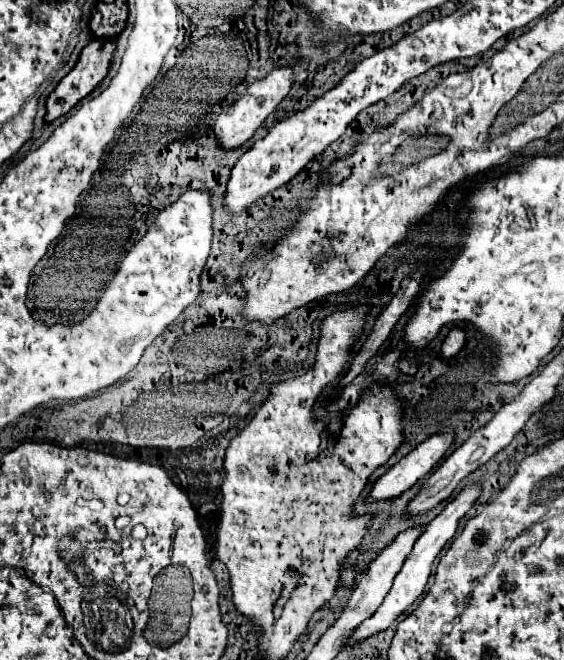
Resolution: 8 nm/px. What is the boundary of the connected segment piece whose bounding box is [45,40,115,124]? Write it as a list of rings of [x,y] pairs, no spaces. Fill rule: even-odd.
[[[93,40],[81,50],[75,68],[57,84],[57,88],[47,98],[47,124],[65,116],[105,78],[113,50],[115,40]]]

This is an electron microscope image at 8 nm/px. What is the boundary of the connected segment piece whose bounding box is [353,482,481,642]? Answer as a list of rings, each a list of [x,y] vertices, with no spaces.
[[[477,482],[471,484],[471,486],[465,486],[465,488],[457,494],[457,498],[455,498],[453,502],[449,502],[449,504],[443,508],[443,512],[441,512],[435,520],[431,520],[431,522],[427,524],[425,534],[415,542],[415,548],[413,548],[413,552],[411,552],[411,556],[405,560],[401,572],[397,574],[391,592],[387,594],[387,598],[383,600],[383,604],[377,608],[375,616],[371,616],[371,620],[365,620],[365,622],[357,628],[357,632],[353,634],[353,642],[361,640],[361,638],[367,638],[367,636],[371,636],[371,634],[377,634],[377,632],[381,632],[381,630],[387,630],[387,628],[397,620],[397,612],[405,612],[405,610],[423,594],[435,558],[437,558],[439,552],[445,548],[445,544],[457,534],[459,520],[467,516],[467,512],[473,508],[473,504],[477,502],[479,496],[481,496],[481,486],[479,486]]]

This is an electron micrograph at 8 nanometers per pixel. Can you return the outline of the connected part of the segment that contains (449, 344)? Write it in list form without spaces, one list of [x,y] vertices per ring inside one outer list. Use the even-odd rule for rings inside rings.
[[[453,328],[441,346],[441,360],[453,358],[463,348],[463,344],[465,344],[465,330]]]

